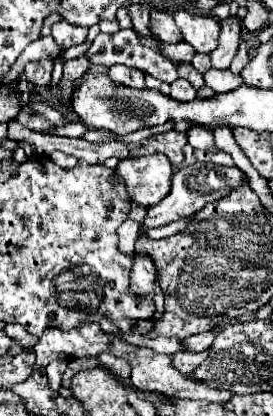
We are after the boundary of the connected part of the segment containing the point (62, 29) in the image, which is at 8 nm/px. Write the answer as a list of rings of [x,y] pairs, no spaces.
[[[61,21],[51,27],[51,35],[54,36],[54,40],[62,48],[68,49],[84,42],[86,36],[88,36],[88,30],[86,28],[78,28],[78,26],[69,24],[66,21]]]

